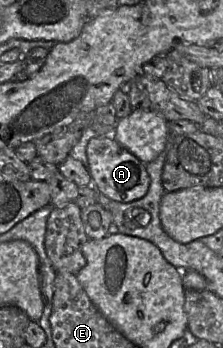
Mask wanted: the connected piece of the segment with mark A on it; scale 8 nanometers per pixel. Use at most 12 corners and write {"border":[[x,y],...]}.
{"border":[[113,136],[90,139],[98,193],[121,203],[146,195],[145,164]]}

